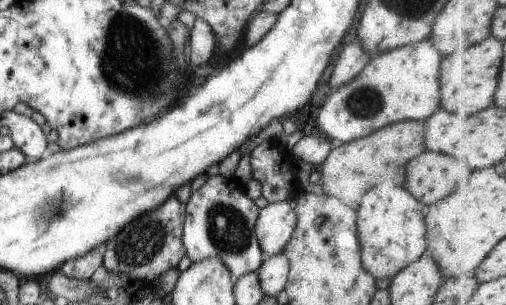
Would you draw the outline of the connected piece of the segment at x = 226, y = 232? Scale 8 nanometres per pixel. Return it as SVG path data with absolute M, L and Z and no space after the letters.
M215 172L210 174L198 190L191 192L186 205L182 237L186 255L192 263L206 257L221 258L230 269L234 283L239 276L254 272L265 259L255 231L260 211L235 176L226 178Z

